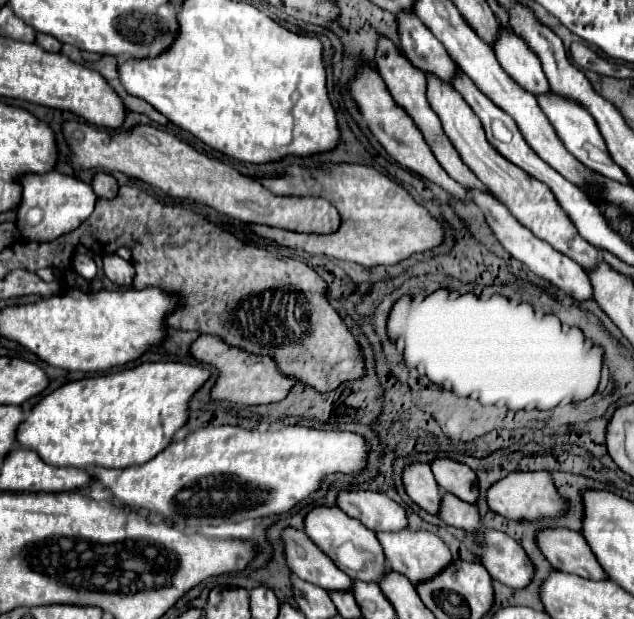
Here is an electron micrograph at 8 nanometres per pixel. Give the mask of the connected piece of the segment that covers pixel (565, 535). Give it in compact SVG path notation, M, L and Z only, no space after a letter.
M542 529L538 533L538 545L546 559L564 573L580 575L584 579L602 581L608 575L602 571L592 549L588 549L586 539L570 529Z

